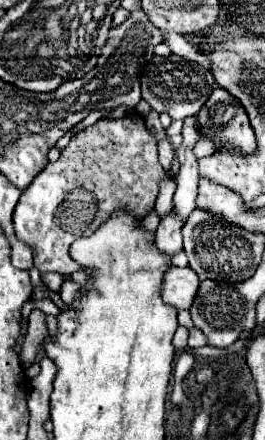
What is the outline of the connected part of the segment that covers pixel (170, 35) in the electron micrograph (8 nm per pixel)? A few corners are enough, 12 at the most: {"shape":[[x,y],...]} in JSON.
{"shape":[[165,31],[163,43],[181,57],[203,63],[209,69],[209,59],[199,53],[183,35]]}

